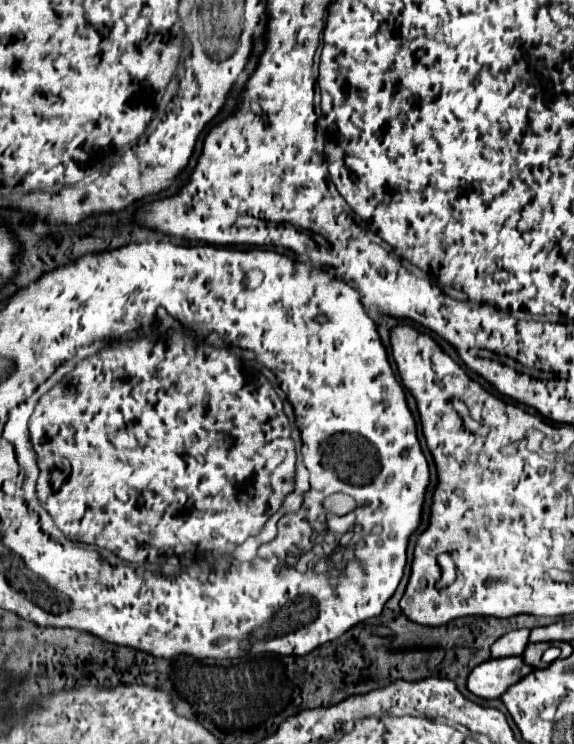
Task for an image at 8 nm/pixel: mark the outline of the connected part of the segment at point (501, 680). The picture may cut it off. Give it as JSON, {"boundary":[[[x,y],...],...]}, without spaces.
{"boundary":[[[519,656],[487,660],[473,668],[467,688],[479,698],[493,700],[499,698],[511,684],[517,684],[521,678],[525,678],[531,670],[533,668],[523,664]]]}

